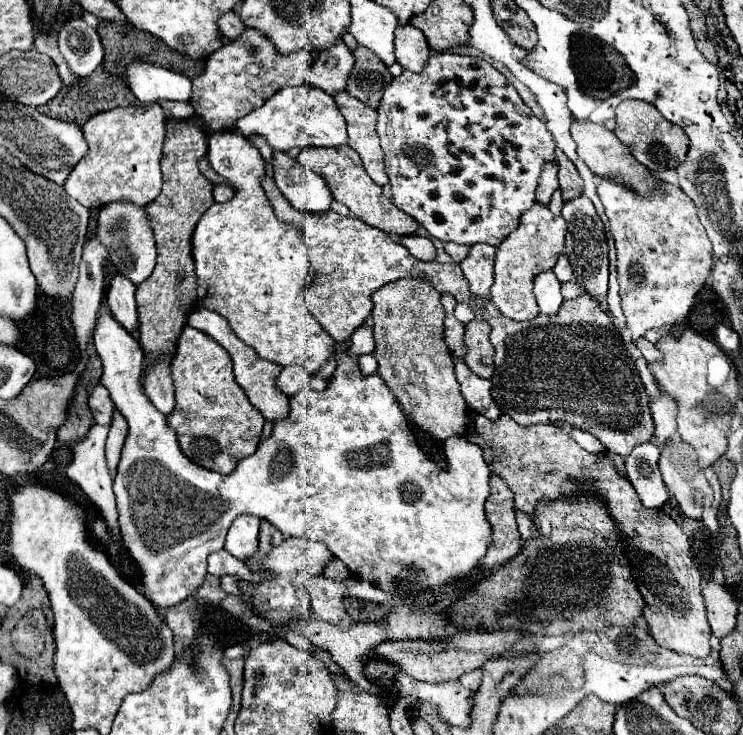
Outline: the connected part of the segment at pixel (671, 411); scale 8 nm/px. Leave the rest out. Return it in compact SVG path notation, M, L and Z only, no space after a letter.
M661 395L657 401L651 403L651 415L655 421L655 437L659 441L659 447L663 447L675 435L677 405L673 405L671 397Z

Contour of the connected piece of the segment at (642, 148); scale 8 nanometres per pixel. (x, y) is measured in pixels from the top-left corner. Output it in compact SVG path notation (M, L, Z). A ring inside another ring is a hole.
M627 99L619 103L615 119L617 119L615 135L619 137L621 143L625 143L631 149L633 157L647 169L659 173L665 169L673 169L685 161L689 149L689 137L681 127L667 123L653 105L639 99Z

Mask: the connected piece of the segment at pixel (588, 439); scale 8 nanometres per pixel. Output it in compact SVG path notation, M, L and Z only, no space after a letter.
M573 429L573 431L571 431L571 437L579 443L579 447L583 447L583 449L589 451L589 453L605 453L605 447L603 447L603 445L597 441L597 437L593 437L591 433Z

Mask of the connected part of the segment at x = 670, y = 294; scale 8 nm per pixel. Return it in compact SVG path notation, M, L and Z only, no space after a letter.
M597 179L597 193L605 205L605 215L609 217L611 233L617 247L617 273L621 285L623 313L627 317L627 327L633 333L633 339L643 337L651 327L665 327L675 323L675 313L681 313L681 319L689 315L695 295L705 285L711 267L713 253L711 241L697 217L695 203L675 185L657 179L657 189L651 195L637 193L625 185L613 183L609 179Z

